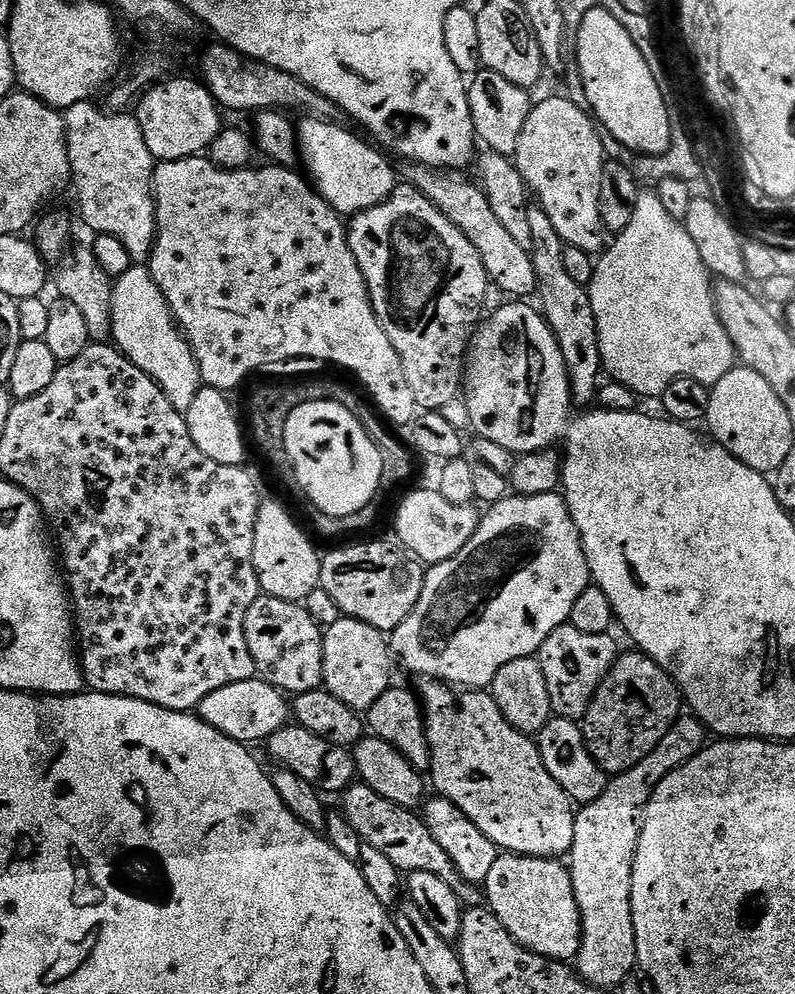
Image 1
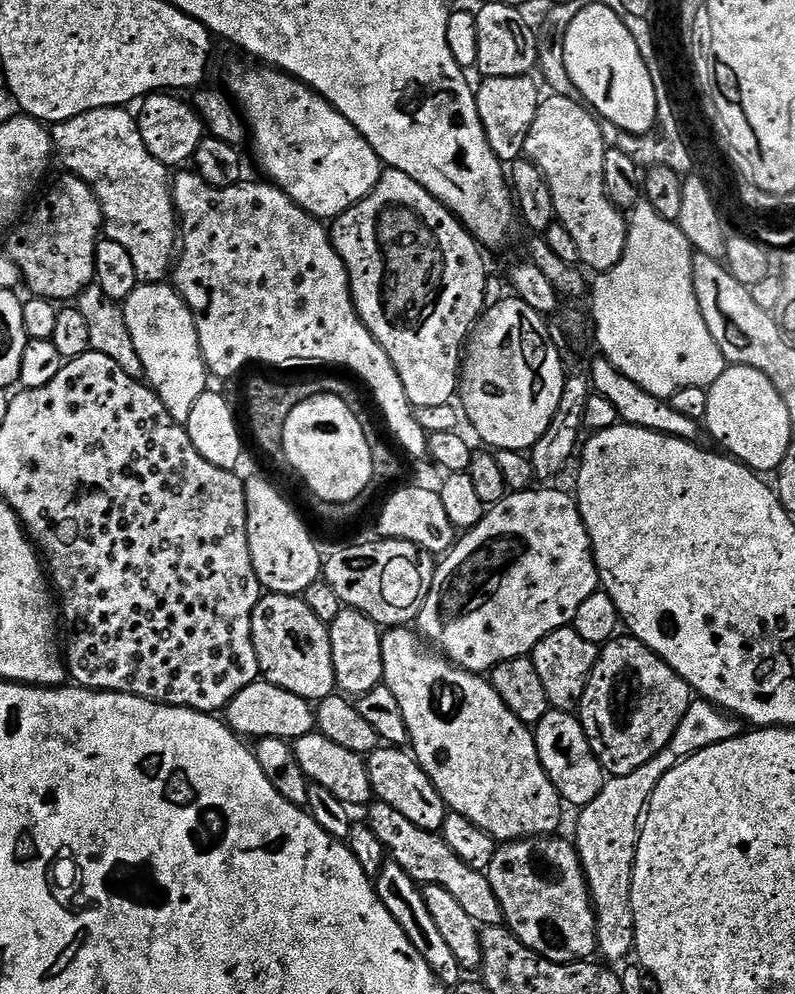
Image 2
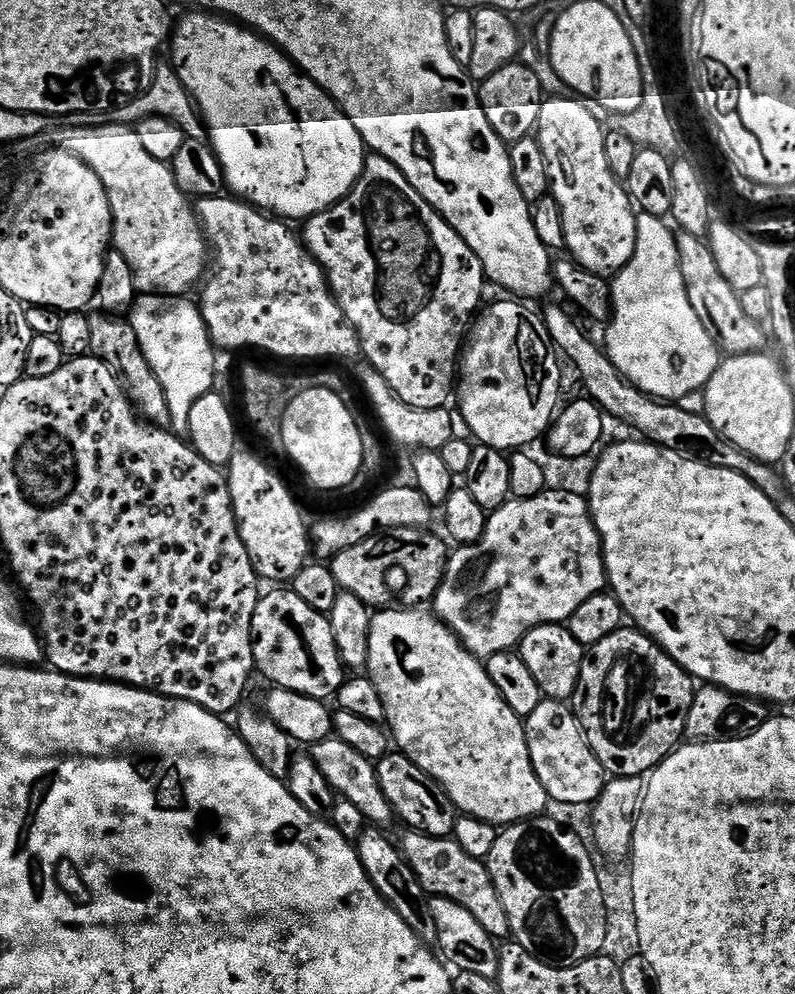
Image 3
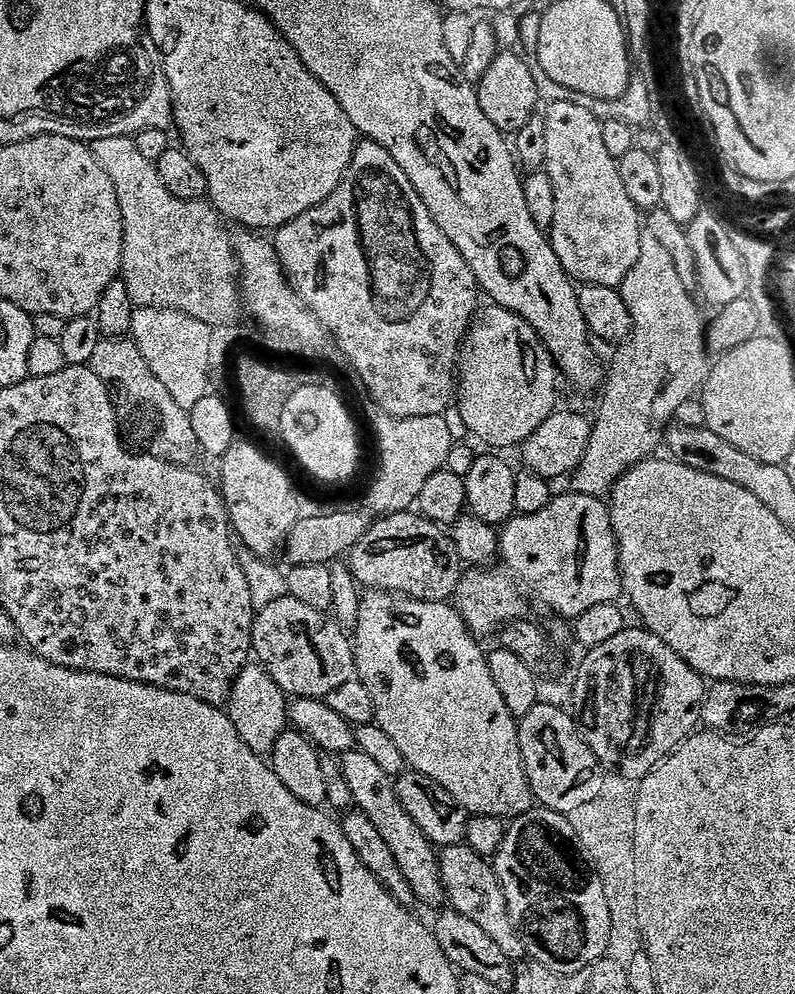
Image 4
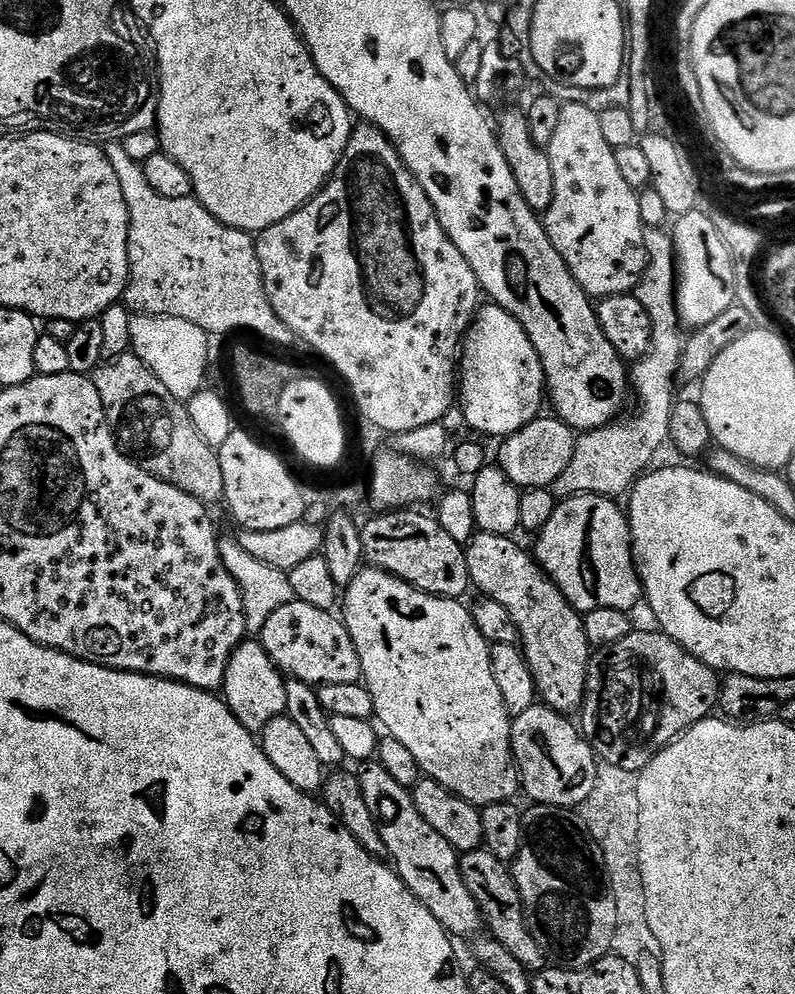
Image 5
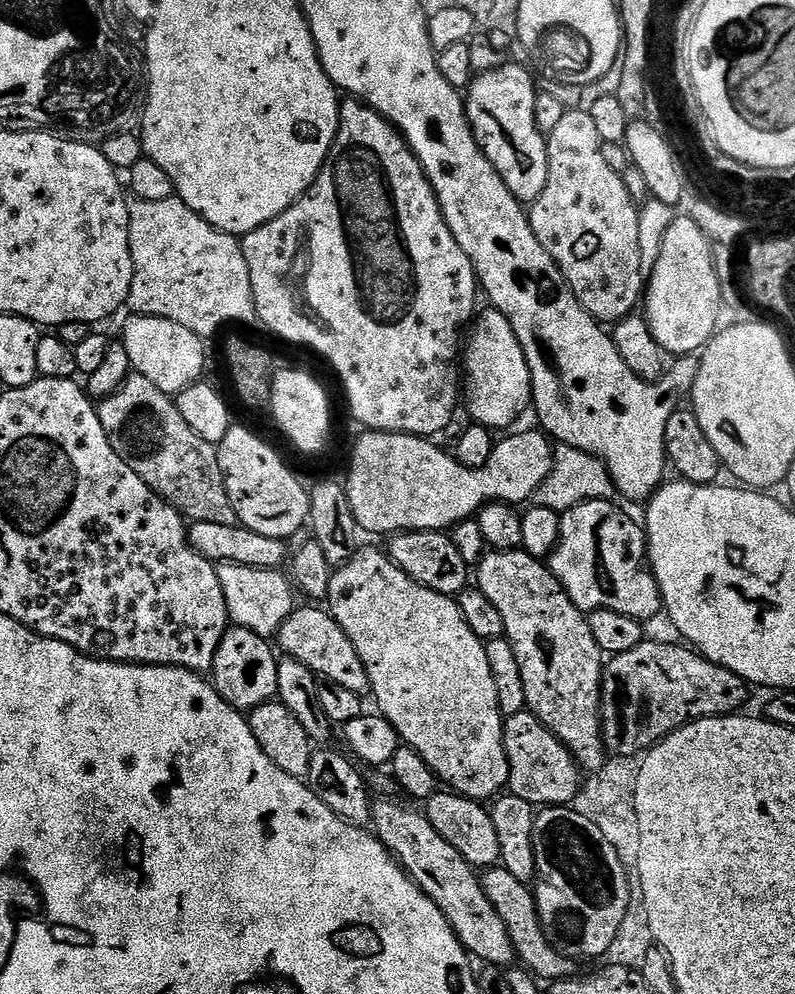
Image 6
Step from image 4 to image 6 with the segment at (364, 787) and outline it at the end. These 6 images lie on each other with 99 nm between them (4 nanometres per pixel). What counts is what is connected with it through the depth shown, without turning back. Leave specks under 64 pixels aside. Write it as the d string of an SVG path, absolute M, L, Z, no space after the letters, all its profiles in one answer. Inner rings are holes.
M392 798L373 799L371 831L387 846L401 868L429 896L434 906L438 906L442 914L446 914L446 922L450 922L454 934L460 939L460 945L468 951L469 956L477 961L484 960L480 962L485 965L507 969L516 960L516 951L510 942L510 930L506 930L506 922L498 918L498 910L490 906L490 898L486 898L482 890L477 869L468 864L466 858L462 858L462 854L458 854L458 850L454 850L454 846L450 846L450 842L446 842L446 838L442 838L438 830L434 830L434 826L430 826L428 817L423 811L415 812L414 809L407 808L396 800L388 799Z

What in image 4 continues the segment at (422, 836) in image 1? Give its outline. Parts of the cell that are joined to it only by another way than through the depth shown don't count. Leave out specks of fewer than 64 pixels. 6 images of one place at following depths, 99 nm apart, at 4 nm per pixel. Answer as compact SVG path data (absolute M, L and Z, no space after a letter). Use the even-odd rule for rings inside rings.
M467 842L439 849L440 873L444 894L451 911L464 915L479 927L514 962L525 959L524 943L510 918L510 906L506 906L506 894L502 882L498 882L496 869L485 857L479 856Z

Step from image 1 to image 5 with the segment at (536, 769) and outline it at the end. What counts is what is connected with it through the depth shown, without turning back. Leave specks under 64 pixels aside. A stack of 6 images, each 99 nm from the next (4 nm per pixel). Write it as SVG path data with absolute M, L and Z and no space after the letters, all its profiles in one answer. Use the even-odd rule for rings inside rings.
M371 566L361 567L360 573L348 583L348 587L342 592L342 619L350 638L354 642L354 650L358 650L360 659L360 670L362 673L362 683L370 690L370 698L374 698L374 716L378 721L379 727L387 735L392 736L410 754L414 754L414 762L418 762L421 773L427 779L438 782L446 786L455 796L461 796L466 802L483 806L485 804L506 804L515 801L520 787L520 773L516 771L516 765L512 758L512 721L513 717L508 715L506 702L502 702L502 694L494 682L494 670L490 670L490 645L486 638L474 626L474 618L467 607L460 605L459 599L447 600L445 596L431 596L414 586L410 586L405 580L400 580L380 568Z

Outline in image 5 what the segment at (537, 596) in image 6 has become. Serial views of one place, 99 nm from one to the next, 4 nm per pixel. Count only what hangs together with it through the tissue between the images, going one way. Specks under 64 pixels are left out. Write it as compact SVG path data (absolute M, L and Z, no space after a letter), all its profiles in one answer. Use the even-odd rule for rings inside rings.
M477 531L466 545L468 579L471 587L480 591L481 597L494 602L502 602L510 618L514 618L516 629L520 632L519 647L530 666L530 674L534 674L536 690L542 697L543 703L561 714L575 713L584 703L590 655L583 615L576 611L575 606L562 594L560 587L536 563L533 553L529 549L527 552L526 549L519 548L514 541L512 536L499 536Z

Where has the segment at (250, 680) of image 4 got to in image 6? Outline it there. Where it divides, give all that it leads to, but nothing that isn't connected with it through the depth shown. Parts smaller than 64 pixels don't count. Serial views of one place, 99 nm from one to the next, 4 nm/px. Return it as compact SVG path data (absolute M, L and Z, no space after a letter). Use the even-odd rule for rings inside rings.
M229 627L228 633L218 642L210 673L210 683L231 708L249 713L252 709L277 699L278 690L278 652L267 639L254 630Z

